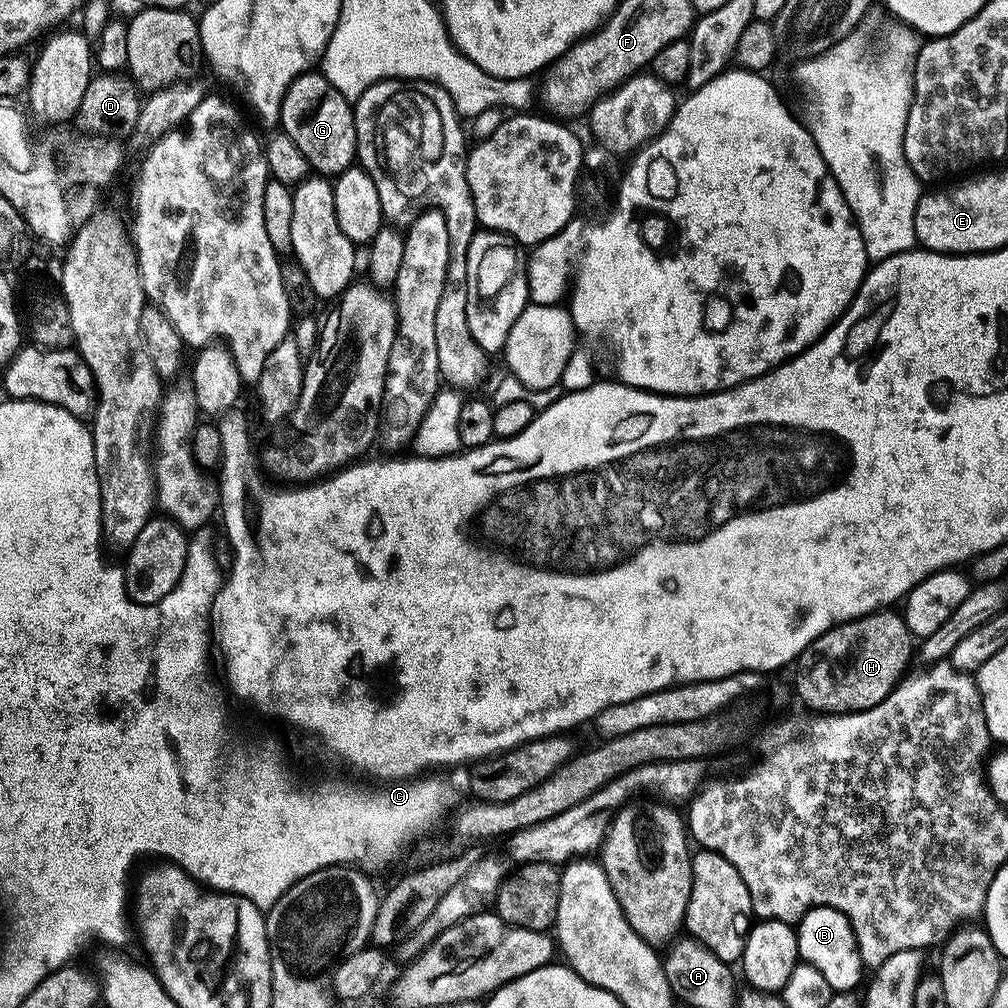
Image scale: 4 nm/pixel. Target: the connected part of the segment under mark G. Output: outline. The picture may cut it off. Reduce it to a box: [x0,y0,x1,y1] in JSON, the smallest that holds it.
[279,72,356,178]

